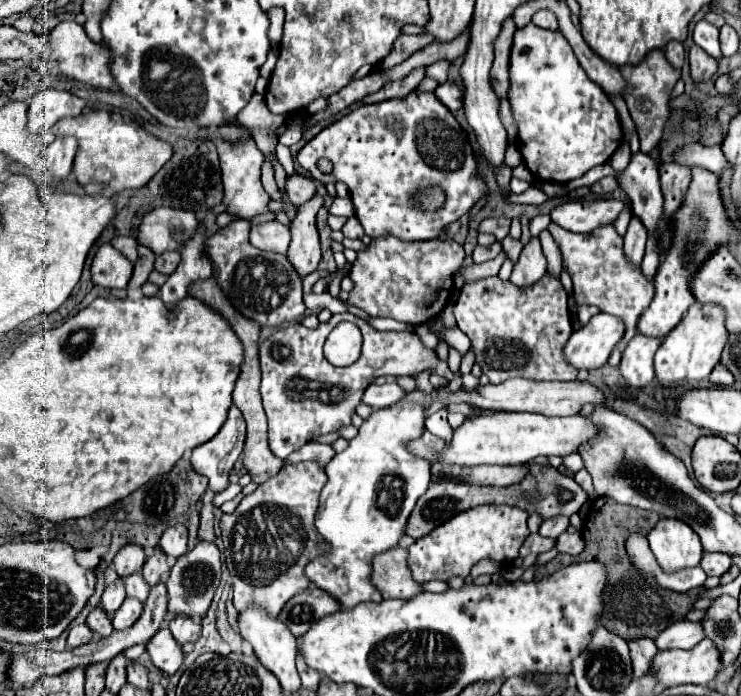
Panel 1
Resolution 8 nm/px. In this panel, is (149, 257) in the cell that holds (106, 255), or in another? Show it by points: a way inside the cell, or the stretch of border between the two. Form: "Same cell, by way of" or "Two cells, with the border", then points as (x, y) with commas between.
Two cells, with the border (126, 288), (128, 286), (129, 280), (131, 279), (131, 276), (133, 275), (134, 263)

